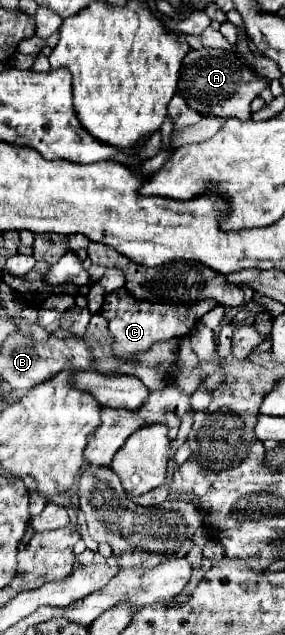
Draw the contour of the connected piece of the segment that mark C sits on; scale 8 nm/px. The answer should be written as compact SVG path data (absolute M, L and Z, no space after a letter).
M126 287L118 289L116 293L104 295L104 305L102 305L102 317L108 321L110 335L114 337L114 355L126 363L134 359L140 353L146 353L154 343L170 341L178 335L186 335L192 331L196 325L198 317L192 313L182 313L178 307L168 305L168 303L150 303L150 301L140 301L132 297Z

